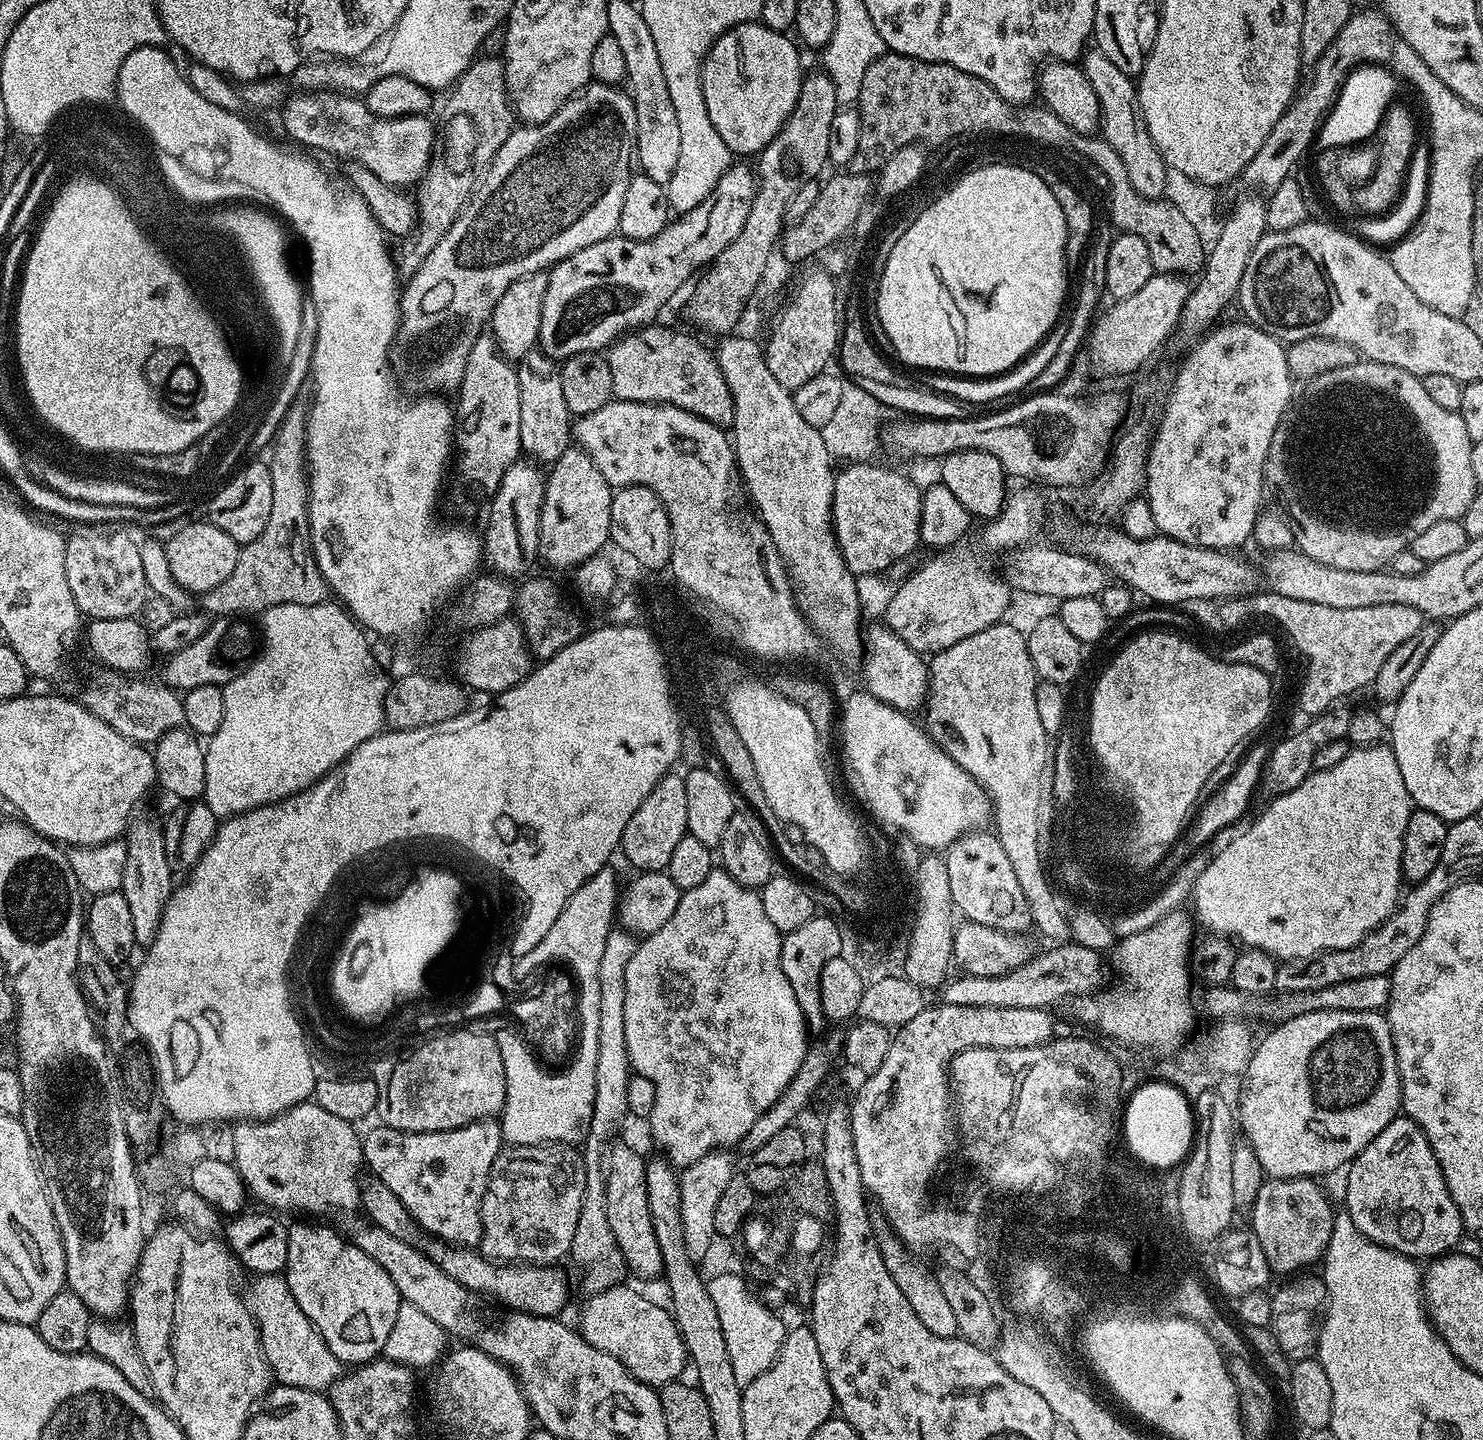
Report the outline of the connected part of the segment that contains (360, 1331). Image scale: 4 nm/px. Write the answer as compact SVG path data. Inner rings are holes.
M324 1222L287 1225L289 1250L283 1277L294 1294L294 1302L302 1306L302 1314L322 1334L326 1346L344 1366L359 1366L375 1360L390 1338L398 1306L402 1303L398 1286L390 1282L390 1274L358 1246L349 1242L347 1235L327 1228Z

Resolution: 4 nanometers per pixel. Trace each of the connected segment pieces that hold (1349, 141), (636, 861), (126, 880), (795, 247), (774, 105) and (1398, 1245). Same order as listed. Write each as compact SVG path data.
M1364 65L1356 68L1344 80L1340 93L1320 128L1317 147L1323 150L1336 146L1349 146L1370 139L1393 103L1396 84L1398 85L1397 77L1381 65Z
M673 770L665 774L658 782L658 786L654 786L654 790L650 790L650 794L646 794L642 806L638 806L638 810L634 810L634 818L630 818L630 822L626 822L624 836L620 839L622 856L624 852L625 858L640 872L662 872L667 869L674 849L678 847L678 842L682 842L682 838L687 835L686 782L679 771Z
M133 819L126 833L126 866L122 874L120 891L123 892L130 906L130 918L134 921L134 938L136 944L147 946L158 934L164 907L173 894L172 884L174 869L166 858L166 842L164 841L164 826L158 819Z
M851 170L837 171L837 176L826 179L820 185L818 202L810 206L810 211L800 220L793 220L785 227L778 248L792 266L799 260L836 244L844 235L848 236L856 224L861 223L873 195L874 180L871 175Z
M759 22L740 24L723 32L712 49L704 56L704 69L700 77L704 83L704 97L706 98L706 114L710 114L710 122L718 134L722 134L722 142L733 149L740 158L748 158L754 150L765 148L768 141L776 137L782 130L785 116L792 112L792 105L800 93L800 56L792 52L793 37L788 34L777 34L766 25Z
M1403 1114L1396 1119L1359 1152L1355 1160L1347 1165L1348 1181L1344 1184L1343 1207L1350 1214L1350 1222L1370 1242L1404 1256L1435 1258L1448 1253L1457 1247L1460 1236L1465 1235L1464 1223L1458 1214L1458 1206L1454 1206L1454 1198L1450 1198L1450 1190L1446 1186L1446 1178L1442 1174L1442 1166L1438 1166L1438 1158L1434 1158L1434 1150L1422 1131L1411 1118Z

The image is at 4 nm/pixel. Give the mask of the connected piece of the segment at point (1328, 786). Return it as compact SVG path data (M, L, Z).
M1377 742L1368 748L1353 747L1338 762L1338 766L1330 766L1321 772L1313 771L1311 776L1307 776L1294 790L1281 792L1268 804L1268 809L1257 818L1251 825L1245 827L1244 833L1240 838L1230 843L1225 849L1217 851L1211 857L1206 870L1203 870L1202 876L1198 878L1197 884L1193 888L1190 899L1190 908L1194 913L1194 920L1197 925L1200 924L1209 933L1217 936L1227 936L1233 941L1239 942L1248 948L1257 948L1266 954L1276 957L1277 961L1287 962L1290 960L1310 961L1315 956L1320 956L1324 952L1333 952L1334 950L1346 950L1366 934L1373 932L1390 914L1396 909L1396 905L1402 899L1402 881L1404 880L1404 871L1402 870L1402 850L1404 849L1404 835L1406 826L1410 822L1414 811L1414 805L1410 794L1406 790L1406 782L1402 782L1402 770L1398 770L1398 758L1394 758L1391 747Z

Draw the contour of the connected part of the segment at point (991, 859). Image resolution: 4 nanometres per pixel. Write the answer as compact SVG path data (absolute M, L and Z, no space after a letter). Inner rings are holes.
M977 830L975 832L968 832L965 836L959 836L946 850L946 859L948 862L948 873L950 874L950 894L952 895L952 902L955 911L959 913L961 917L965 916L965 921L974 922L978 924L985 924L986 926L997 928L1000 931L1006 931L1010 933L1023 933L1030 924L1030 909L1028 906L1028 899L1026 894L1022 890L1022 886L1018 882L1018 874L1014 874L1014 866L1010 866L1010 858L1006 858L1006 850L1002 850L1002 842L991 831Z

